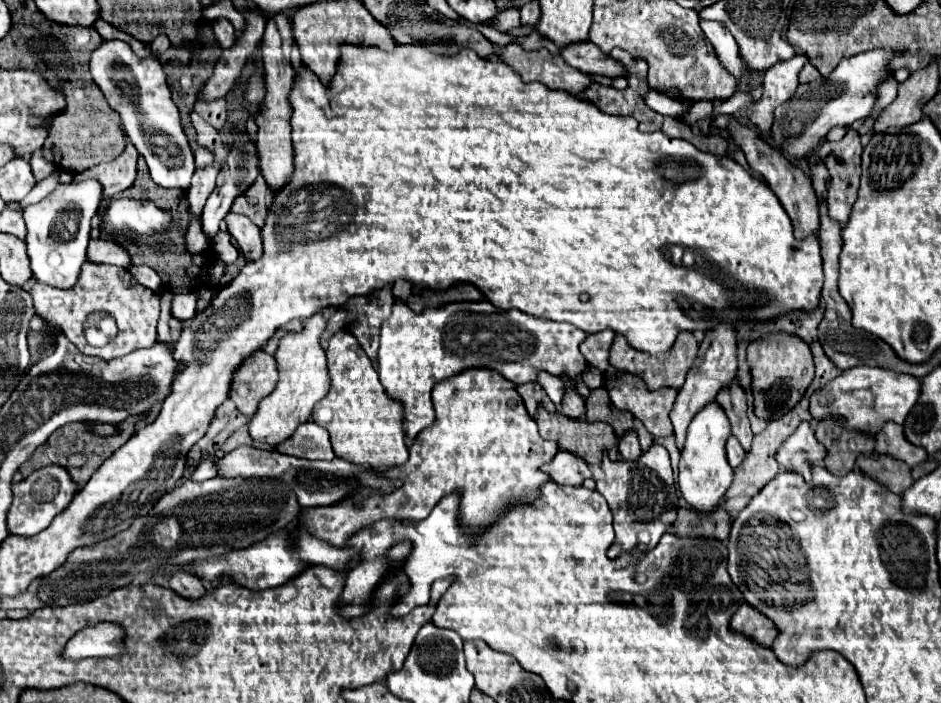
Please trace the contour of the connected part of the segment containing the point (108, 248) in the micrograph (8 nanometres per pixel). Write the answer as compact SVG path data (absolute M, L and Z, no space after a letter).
M92 239L86 253L88 253L88 261L92 261L92 263L110 263L110 265L118 265L118 267L132 265L128 251L114 241Z

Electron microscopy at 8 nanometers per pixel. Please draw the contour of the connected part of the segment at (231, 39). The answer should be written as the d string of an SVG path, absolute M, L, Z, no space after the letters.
M216 19L214 21L214 33L216 33L216 39L220 43L220 47L232 47L236 43L236 33L234 33L234 27L228 19Z

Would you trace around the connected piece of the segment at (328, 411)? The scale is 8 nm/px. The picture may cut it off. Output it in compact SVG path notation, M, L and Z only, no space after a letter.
M338 331L326 347L330 391L314 407L312 419L330 433L336 457L368 467L398 467L406 463L408 449L402 431L402 405L390 399L374 365L348 331Z

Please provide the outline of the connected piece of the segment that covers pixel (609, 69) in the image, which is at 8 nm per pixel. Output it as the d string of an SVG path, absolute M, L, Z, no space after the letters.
M594 43L568 45L562 49L562 57L568 65L572 65L574 69L588 73L588 75L604 75L610 79L628 77L626 67L622 67L622 63L610 59L610 55L600 51Z

